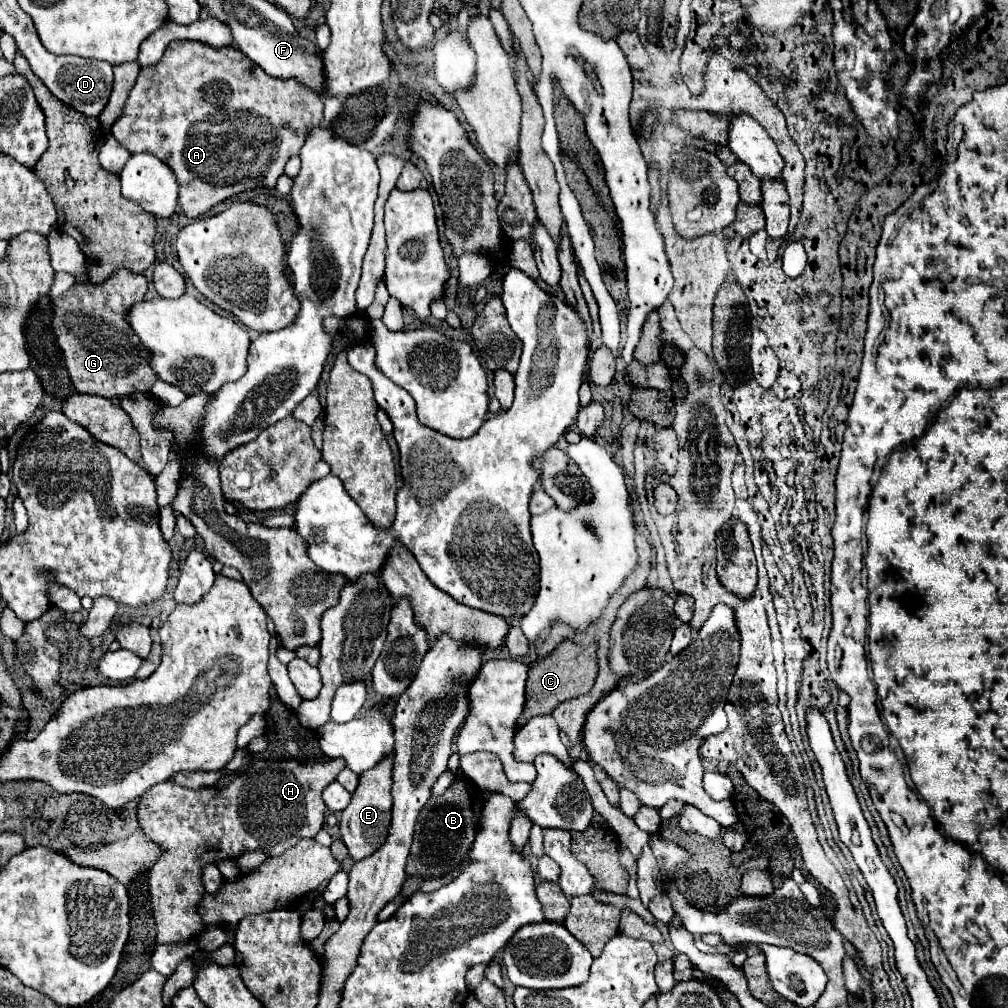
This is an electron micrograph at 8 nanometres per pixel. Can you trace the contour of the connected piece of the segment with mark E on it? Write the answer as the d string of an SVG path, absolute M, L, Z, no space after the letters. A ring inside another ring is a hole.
M386 756L386 760L382 760L382 764L376 764L374 768L360 774L358 788L354 790L348 808L340 814L342 842L346 844L350 856L356 862L370 856L374 850L378 850L388 836L390 818L392 818L390 786L392 786L392 756Z

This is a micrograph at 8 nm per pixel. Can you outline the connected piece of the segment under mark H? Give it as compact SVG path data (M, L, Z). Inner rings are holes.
M258 760L246 766L224 788L190 790L170 782L156 784L144 792L138 822L144 834L162 848L160 860L152 866L148 886L152 894L152 914L156 920L156 942L176 944L196 940L204 930L198 904L204 896L202 866L236 858L246 850L260 850L278 856L302 838L314 838L324 824L326 806L322 790L336 780L346 760L296 762Z

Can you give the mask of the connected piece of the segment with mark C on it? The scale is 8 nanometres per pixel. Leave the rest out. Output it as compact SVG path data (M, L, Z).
M562 640L548 656L538 658L528 672L526 682L526 708L522 712L520 724L528 722L534 716L550 714L558 704L564 700L582 696L590 692L594 686L594 680L598 676L598 656L596 656L598 644L578 644L574 640Z

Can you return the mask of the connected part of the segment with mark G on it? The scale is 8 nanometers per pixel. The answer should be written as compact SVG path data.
M122 268L102 284L92 284L88 280L84 284L74 284L66 294L52 298L52 328L76 392L98 394L104 398L128 396L134 390L150 392L158 378L148 366L150 352L140 344L126 322L128 308L140 302L146 290L148 282L142 274Z

